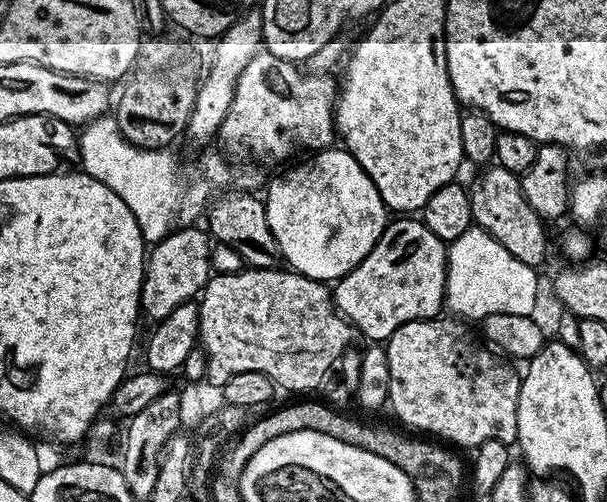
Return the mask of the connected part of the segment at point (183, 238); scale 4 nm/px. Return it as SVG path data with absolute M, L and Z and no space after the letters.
M180 227L165 239L154 242L152 251L145 261L141 309L154 319L169 315L178 305L194 302L202 294L213 276L211 250L213 241L202 228Z

